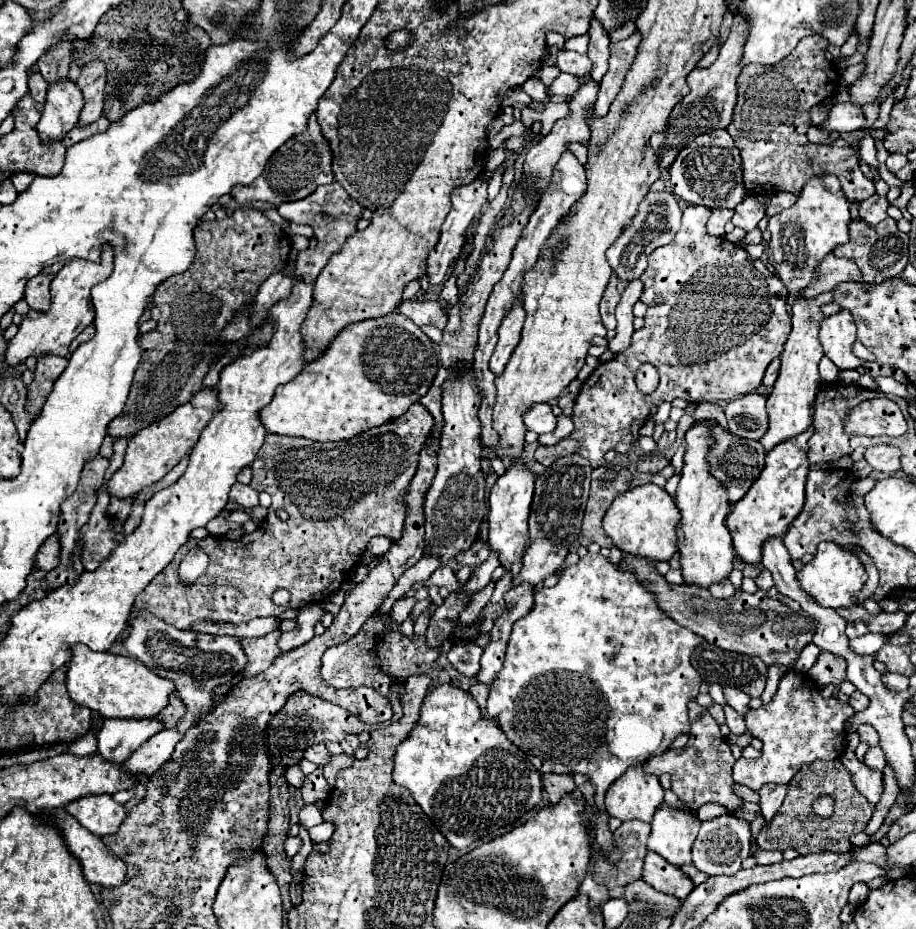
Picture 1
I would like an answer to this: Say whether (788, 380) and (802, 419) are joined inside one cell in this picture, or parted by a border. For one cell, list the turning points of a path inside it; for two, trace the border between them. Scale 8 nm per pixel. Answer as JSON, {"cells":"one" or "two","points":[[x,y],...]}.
{"cells":"one","points":[[797,407]]}

